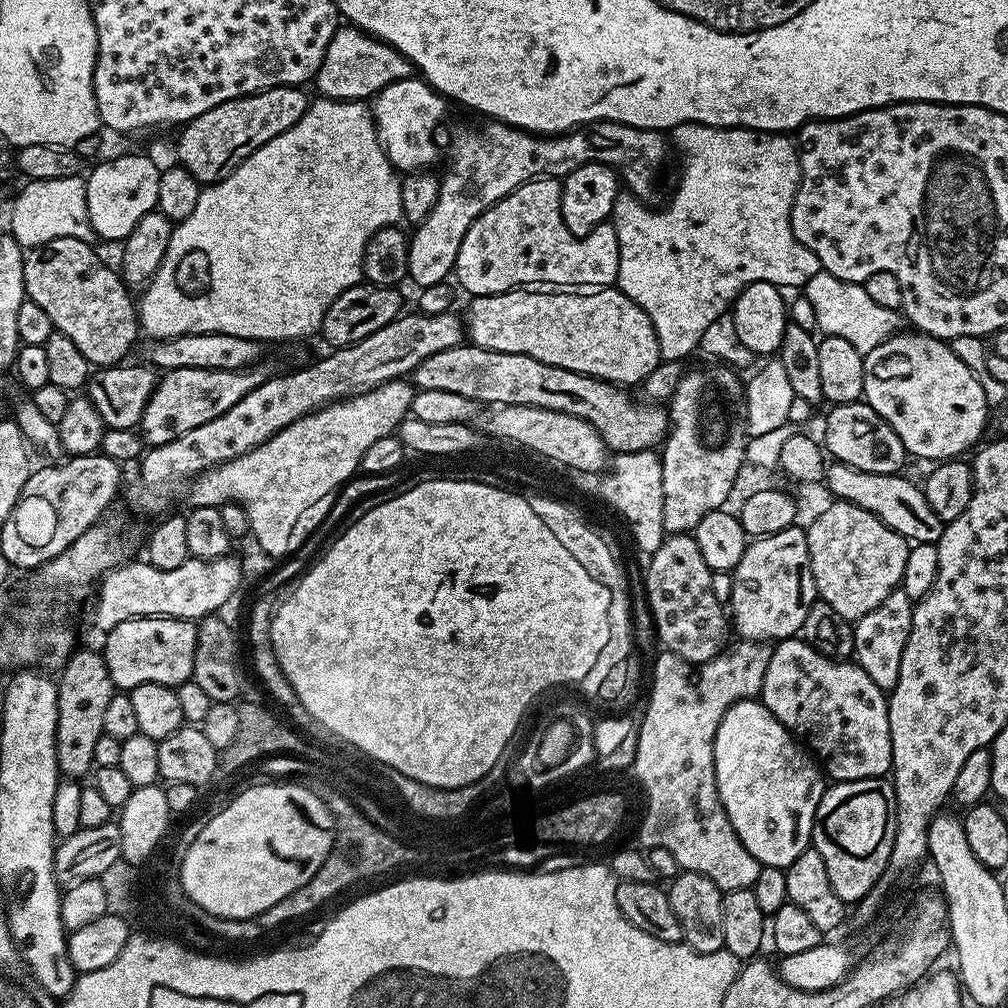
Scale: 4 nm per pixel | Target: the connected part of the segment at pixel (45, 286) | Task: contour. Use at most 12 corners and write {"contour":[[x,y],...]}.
{"contour":[[79,235],[24,258],[24,295],[89,365],[136,344],[119,271]]}

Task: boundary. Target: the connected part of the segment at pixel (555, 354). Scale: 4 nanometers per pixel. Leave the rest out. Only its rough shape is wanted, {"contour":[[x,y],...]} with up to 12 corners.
{"contour":[[616,286],[477,296],[466,336],[643,385],[658,334]]}

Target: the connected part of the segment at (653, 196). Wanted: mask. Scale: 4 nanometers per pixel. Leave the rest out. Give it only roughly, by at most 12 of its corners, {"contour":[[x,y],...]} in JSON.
{"contour":[[499,122],[453,138],[411,233],[417,289],[453,275],[466,230],[528,180],[616,169],[650,208],[676,191],[663,131],[558,136]]}

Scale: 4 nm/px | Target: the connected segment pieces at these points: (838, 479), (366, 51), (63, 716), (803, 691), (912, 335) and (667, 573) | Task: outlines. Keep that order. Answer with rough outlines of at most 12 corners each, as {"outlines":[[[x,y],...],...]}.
{"outlines":[[[832,462],[835,499],[870,510],[912,544],[934,544],[945,521],[904,474]],[[360,28],[336,31],[314,85],[371,101],[412,64]],[[103,655],[59,669],[56,761],[87,777],[114,695]],[[801,638],[759,699],[829,781],[891,773],[888,696]],[[897,331],[863,403],[909,457],[963,457],[990,424],[951,343]],[[665,535],[642,579],[657,641],[688,664],[729,643],[695,535]]]}

